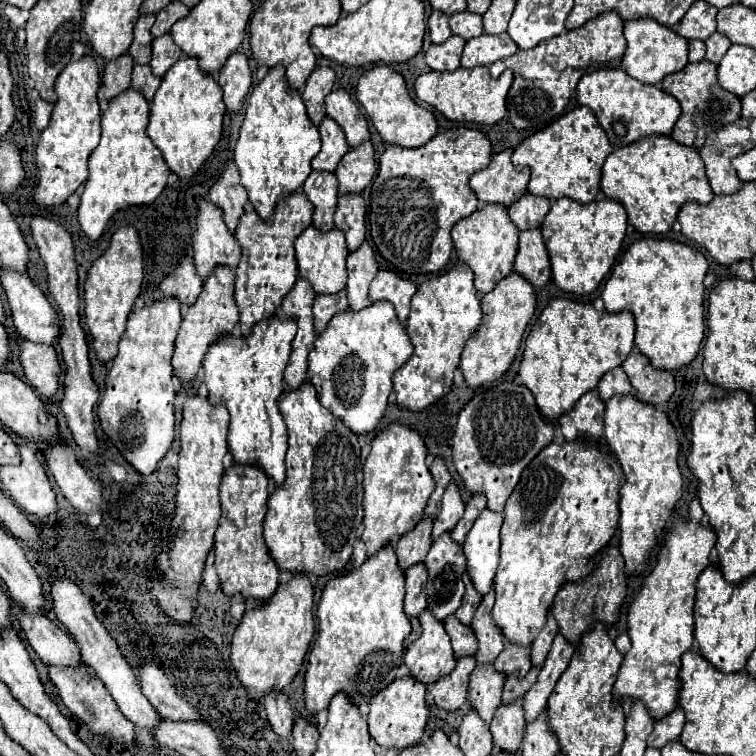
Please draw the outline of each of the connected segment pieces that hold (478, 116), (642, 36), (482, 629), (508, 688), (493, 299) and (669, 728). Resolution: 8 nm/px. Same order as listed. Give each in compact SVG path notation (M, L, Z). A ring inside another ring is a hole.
M482 65L472 69L458 67L456 71L428 71L416 79L414 91L420 101L436 107L450 121L492 125L506 115L506 95L512 85L512 77L512 71L506 69L498 79L492 79L488 67Z
M652 17L624 21L624 37L628 47L622 57L622 67L630 77L646 85L658 85L666 75L680 71L688 63L688 41Z
M490 587L490 591L484 595L472 619L472 629L480 643L476 651L476 659L480 663L494 663L496 655L504 647L504 635L502 629L492 619L492 607L494 607L494 587Z
M534 665L524 679L520 679L516 673L508 675L506 685L504 685L502 703L510 703L510 701L514 701L514 699L518 699L518 697L524 697L524 693L536 683L536 679L538 679L538 675L540 675L540 669L542 669L540 665Z
M514 271L496 283L496 287L490 293L482 295L482 323L476 329L474 335L466 341L466 347L462 351L462 373L470 387L480 387L484 383L496 381L502 373L508 371L510 363L516 357L516 351L520 347L524 329L528 321L532 319L536 309L536 293L534 287L528 285L528 279L522 275L516 275Z
M676 707L670 715L666 715L666 717L662 717L662 719L656 721L654 731L648 737L648 745L662 749L664 743L680 737L682 727L684 727L684 721L686 721L684 719L684 709L682 707Z

